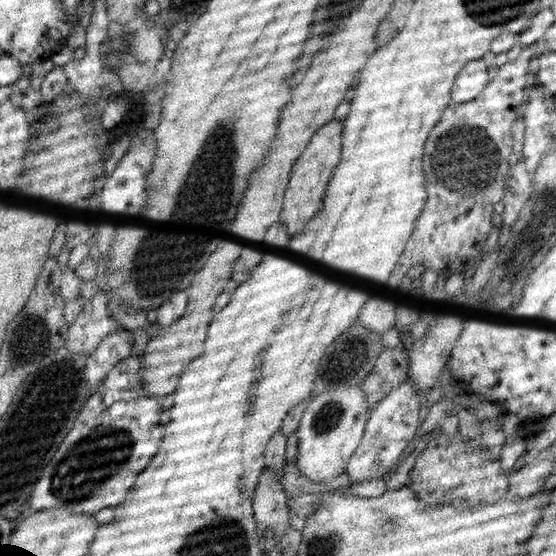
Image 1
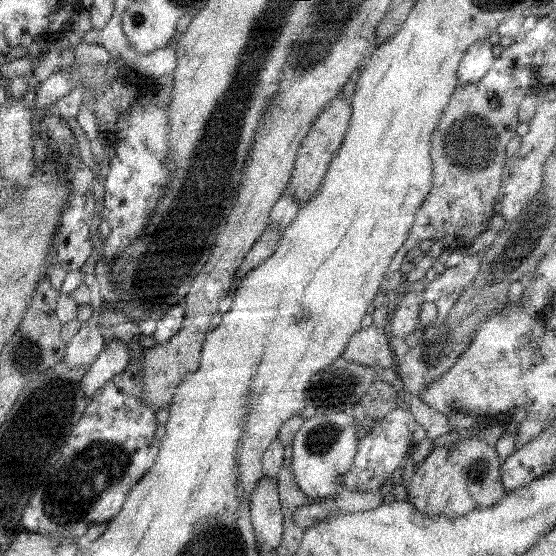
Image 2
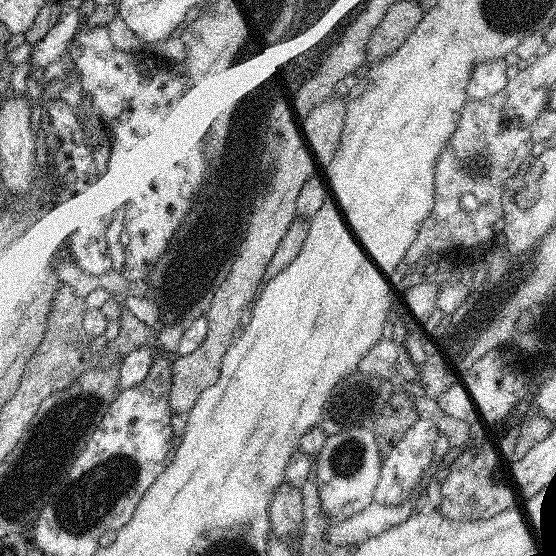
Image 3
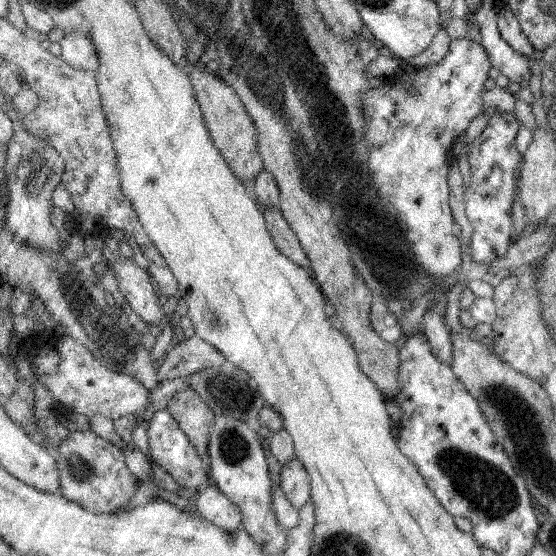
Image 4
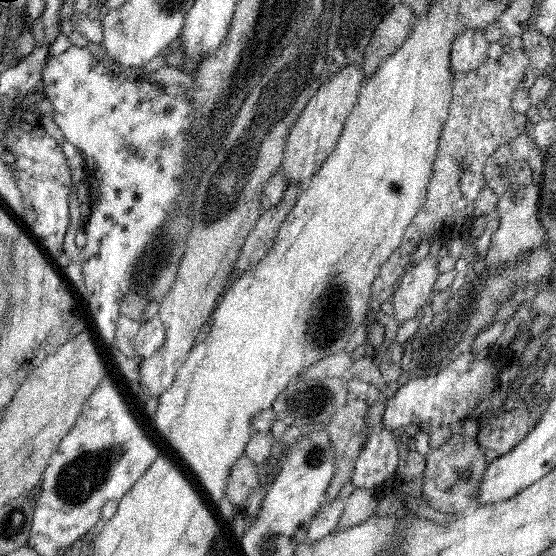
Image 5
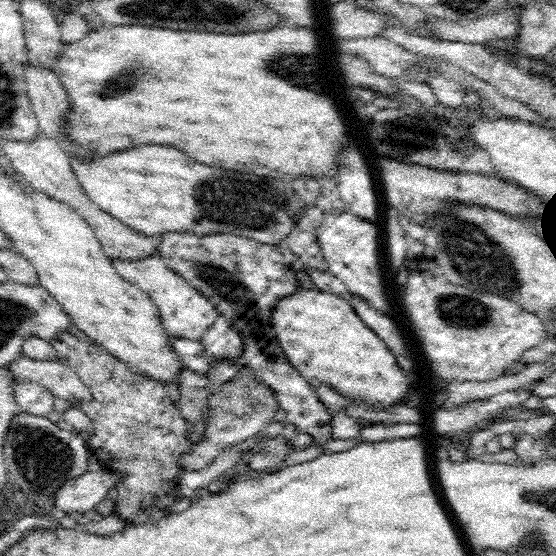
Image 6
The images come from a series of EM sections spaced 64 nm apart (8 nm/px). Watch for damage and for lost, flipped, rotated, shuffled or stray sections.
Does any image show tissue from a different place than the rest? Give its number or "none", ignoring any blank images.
6

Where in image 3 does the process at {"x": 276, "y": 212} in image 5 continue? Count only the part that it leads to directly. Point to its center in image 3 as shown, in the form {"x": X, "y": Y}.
{"x": 290, "y": 246}

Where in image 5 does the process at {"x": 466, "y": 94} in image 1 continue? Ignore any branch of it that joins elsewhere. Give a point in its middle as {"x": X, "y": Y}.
{"x": 469, "y": 50}

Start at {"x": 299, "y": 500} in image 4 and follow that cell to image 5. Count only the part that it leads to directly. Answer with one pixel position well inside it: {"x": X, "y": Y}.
{"x": 242, "y": 483}

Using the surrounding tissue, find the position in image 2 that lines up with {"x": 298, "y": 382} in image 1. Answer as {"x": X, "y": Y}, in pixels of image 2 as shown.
{"x": 293, "y": 401}

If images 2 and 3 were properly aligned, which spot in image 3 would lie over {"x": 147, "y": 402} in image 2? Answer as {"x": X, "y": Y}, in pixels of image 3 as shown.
{"x": 166, "y": 413}

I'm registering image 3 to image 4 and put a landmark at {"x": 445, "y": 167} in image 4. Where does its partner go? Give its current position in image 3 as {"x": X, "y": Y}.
{"x": 111, "y": 152}

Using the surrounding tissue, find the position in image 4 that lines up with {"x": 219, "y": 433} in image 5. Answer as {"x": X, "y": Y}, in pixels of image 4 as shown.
{"x": 317, "y": 420}

